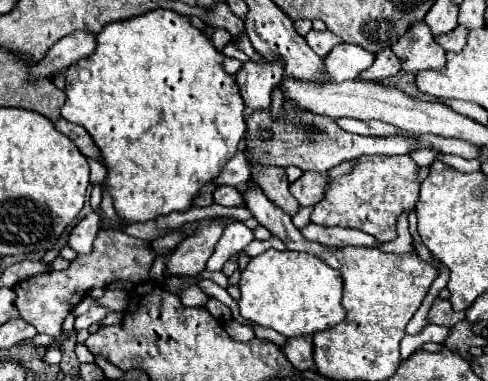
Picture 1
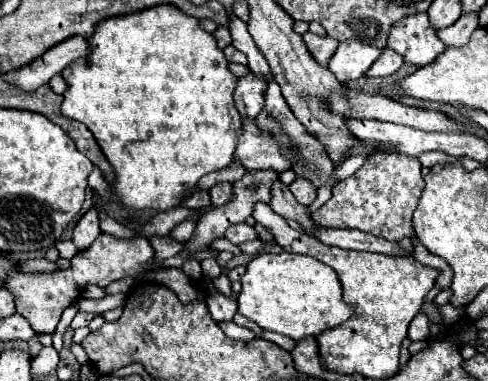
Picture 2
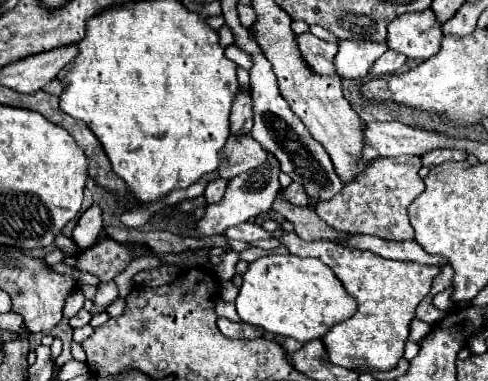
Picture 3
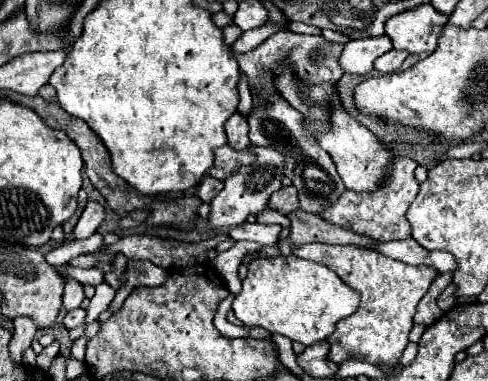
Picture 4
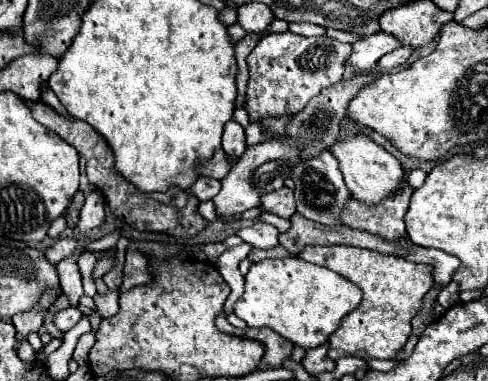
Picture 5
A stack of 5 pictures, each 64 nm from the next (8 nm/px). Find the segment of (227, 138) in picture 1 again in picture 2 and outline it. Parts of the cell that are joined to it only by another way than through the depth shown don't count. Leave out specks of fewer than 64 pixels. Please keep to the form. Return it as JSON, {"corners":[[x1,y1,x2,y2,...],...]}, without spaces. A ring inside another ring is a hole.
{"corners":[[148,8,148,12,134,12,132,16,120,16,120,20,106,20,96,28,96,36,90,36,90,52,88,56,68,64,64,68,62,76,68,84,64,92,64,102,62,102,62,114,70,120,78,120,86,124,86,128,94,134,96,142,100,144,104,156,114,168,114,192,120,198,122,206,128,210,158,210,158,212,168,212,184,202,186,192,194,190,198,180,210,172,216,172,224,168,228,162,234,158,234,150,238,144,238,138,242,134,242,116,236,110,234,104,234,88,236,88,236,76,230,74,228,60,224,58,224,52,216,46,216,40,212,34,204,32,198,24,196,18,186,16,184,12,176,8]]}

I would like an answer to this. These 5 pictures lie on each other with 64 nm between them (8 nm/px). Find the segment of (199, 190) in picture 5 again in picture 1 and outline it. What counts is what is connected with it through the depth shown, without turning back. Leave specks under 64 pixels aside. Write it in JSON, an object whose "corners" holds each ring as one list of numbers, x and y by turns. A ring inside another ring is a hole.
{"corners":[[220,186,214,192,214,202,222,204,222,206,242,206,244,204,242,194,236,188,232,188,232,186]]}

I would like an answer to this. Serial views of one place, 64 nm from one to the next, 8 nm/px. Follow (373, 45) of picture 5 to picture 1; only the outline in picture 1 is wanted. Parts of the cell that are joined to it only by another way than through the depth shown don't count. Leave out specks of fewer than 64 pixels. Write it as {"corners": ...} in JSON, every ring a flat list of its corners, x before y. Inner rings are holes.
{"corners":[[338,44,324,58,324,74,332,84,358,78,358,74,370,68,374,62,374,54,366,52,356,44]]}

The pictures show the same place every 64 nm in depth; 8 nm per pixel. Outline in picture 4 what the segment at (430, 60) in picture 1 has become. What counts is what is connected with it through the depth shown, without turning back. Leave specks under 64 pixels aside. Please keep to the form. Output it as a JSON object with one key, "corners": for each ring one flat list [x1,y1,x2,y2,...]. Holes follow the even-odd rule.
{"corners":[[426,4,424,8,402,12,388,20,386,36,396,50,406,50,408,54,432,54,446,22,448,16,440,16,432,4]]}

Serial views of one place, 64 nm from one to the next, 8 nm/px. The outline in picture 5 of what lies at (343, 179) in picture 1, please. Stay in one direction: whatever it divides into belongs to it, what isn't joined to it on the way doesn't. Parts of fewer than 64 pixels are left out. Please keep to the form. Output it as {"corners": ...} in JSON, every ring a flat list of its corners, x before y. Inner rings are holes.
{"corners":[[404,172,402,186,392,196,380,200,374,206,356,198,348,198,346,206,340,210,340,220,350,228,366,230,374,236,380,236,382,240,400,240,406,236,404,216,408,212,412,192,414,188,408,184,408,172]]}

